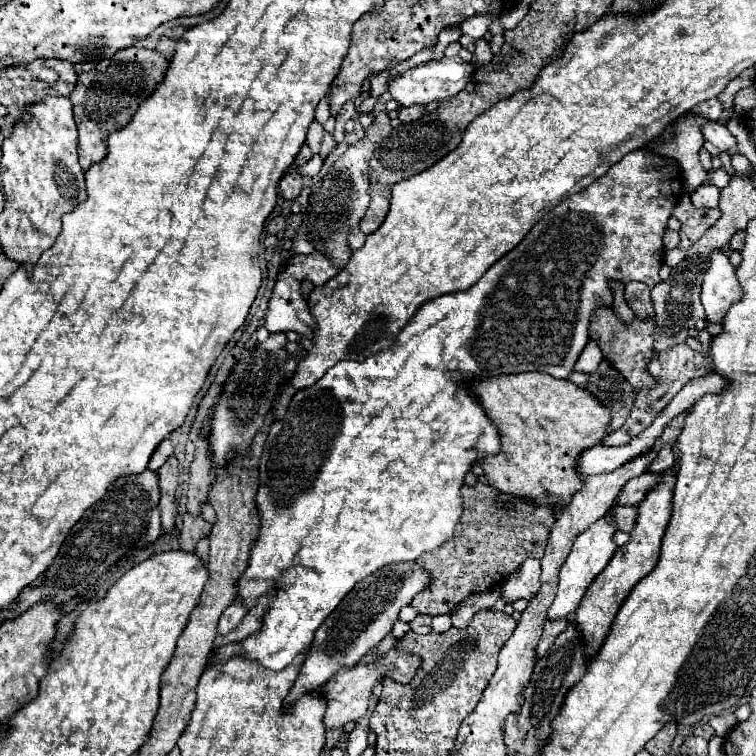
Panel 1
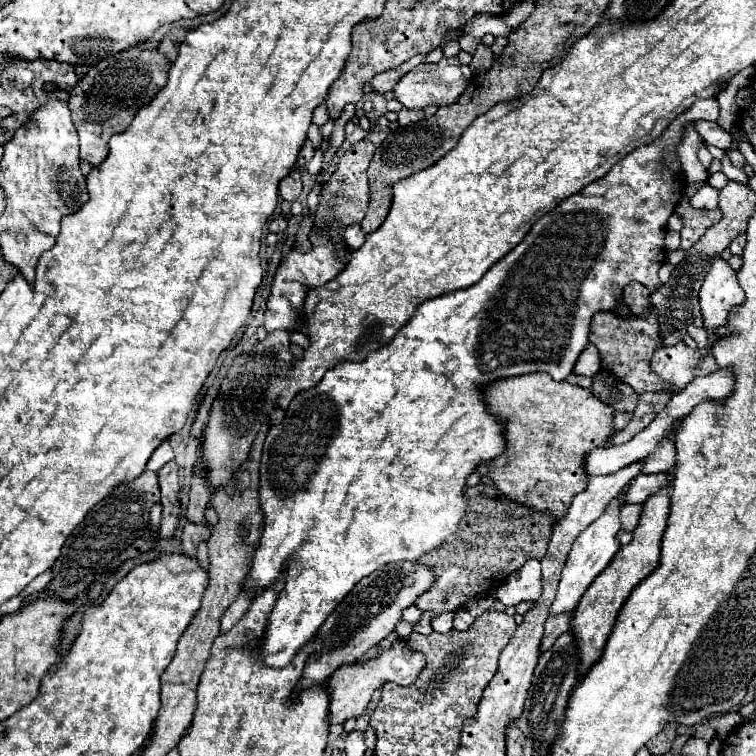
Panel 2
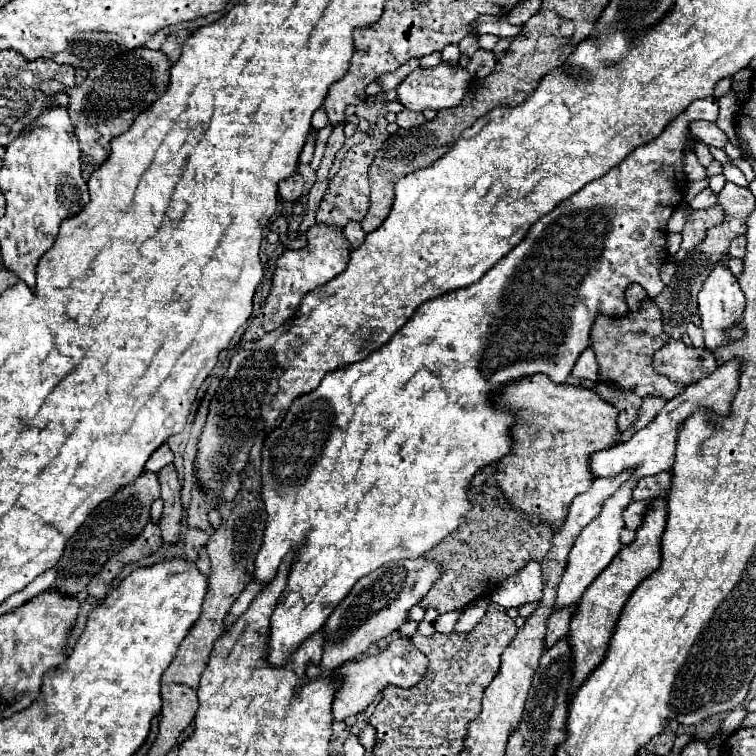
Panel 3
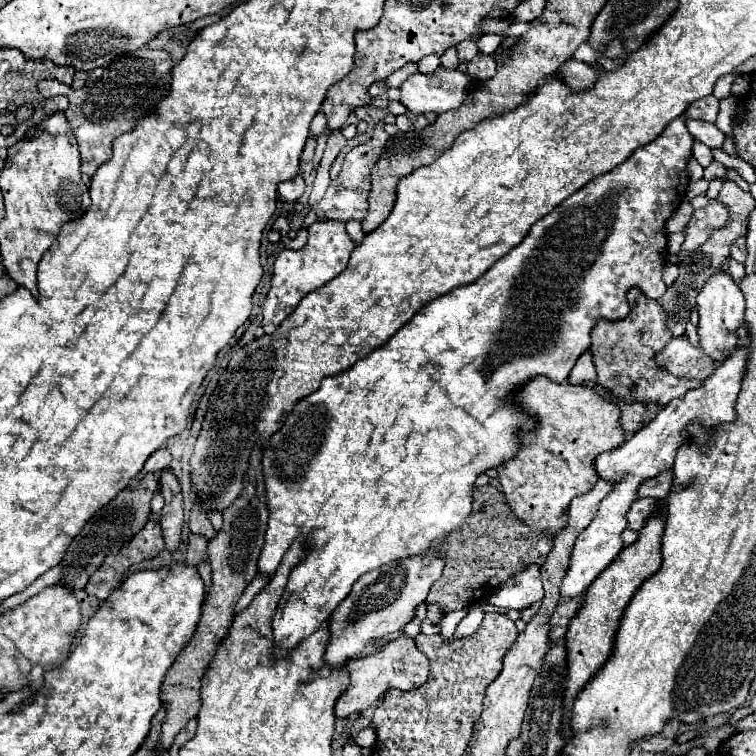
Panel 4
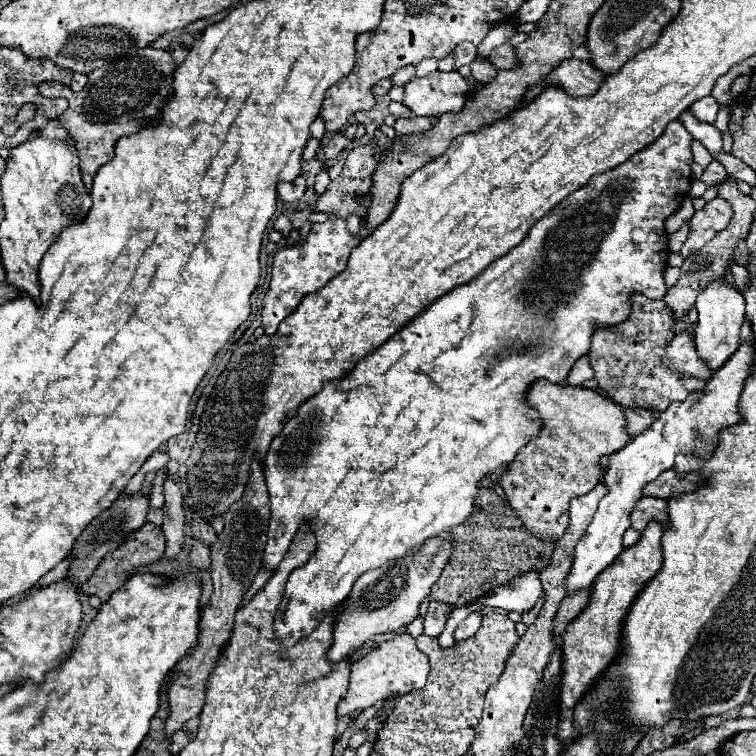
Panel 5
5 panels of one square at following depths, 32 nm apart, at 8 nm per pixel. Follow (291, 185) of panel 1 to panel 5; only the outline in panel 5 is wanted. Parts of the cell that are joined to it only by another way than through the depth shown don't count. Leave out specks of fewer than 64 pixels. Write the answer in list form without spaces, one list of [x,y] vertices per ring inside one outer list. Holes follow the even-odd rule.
[[[298,176],[294,182],[280,182],[278,184],[278,196],[284,200],[284,202],[296,202],[304,196],[306,192],[306,180],[302,176]]]

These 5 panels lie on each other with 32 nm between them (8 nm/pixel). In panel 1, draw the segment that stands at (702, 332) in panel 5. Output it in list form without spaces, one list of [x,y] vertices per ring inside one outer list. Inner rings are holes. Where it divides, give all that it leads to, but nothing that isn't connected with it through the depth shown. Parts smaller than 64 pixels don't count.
[[[714,250],[710,256],[710,268],[702,282],[700,300],[706,312],[706,322],[722,324],[728,308],[740,300],[740,284],[736,280],[736,270],[728,262],[722,250]]]

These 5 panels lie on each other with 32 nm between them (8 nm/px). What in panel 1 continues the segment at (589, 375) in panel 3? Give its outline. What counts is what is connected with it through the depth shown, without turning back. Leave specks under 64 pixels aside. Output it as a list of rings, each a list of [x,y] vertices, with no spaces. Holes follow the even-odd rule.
[[[590,340],[588,346],[582,350],[582,354],[580,354],[580,358],[578,358],[574,370],[582,372],[582,374],[592,374],[592,372],[598,368],[600,360],[602,360],[600,348],[598,348],[598,344],[596,344],[594,340]]]

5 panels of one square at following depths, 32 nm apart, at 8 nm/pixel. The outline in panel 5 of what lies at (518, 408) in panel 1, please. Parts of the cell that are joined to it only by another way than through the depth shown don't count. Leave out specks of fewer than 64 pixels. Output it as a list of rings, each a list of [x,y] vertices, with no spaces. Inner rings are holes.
[[[546,380],[532,384],[528,402],[540,412],[544,430],[538,438],[528,442],[518,458],[500,474],[500,484],[506,500],[524,526],[540,540],[556,542],[568,528],[568,506],[576,496],[584,496],[596,484],[604,482],[604,466],[600,460],[612,456],[632,436],[626,428],[624,410],[612,400],[588,388],[556,386]]]

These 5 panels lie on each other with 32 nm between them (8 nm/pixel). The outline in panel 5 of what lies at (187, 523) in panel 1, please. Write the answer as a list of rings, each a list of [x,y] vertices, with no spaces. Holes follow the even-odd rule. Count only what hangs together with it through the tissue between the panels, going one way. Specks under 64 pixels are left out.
[[[194,540],[192,542],[192,550],[190,550],[190,566],[198,568],[198,570],[210,570],[210,548],[204,546],[202,542]]]

